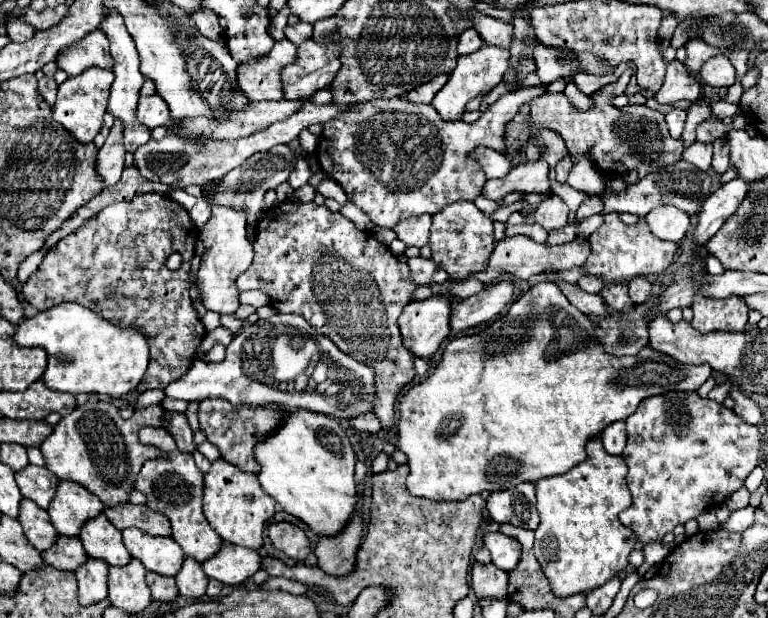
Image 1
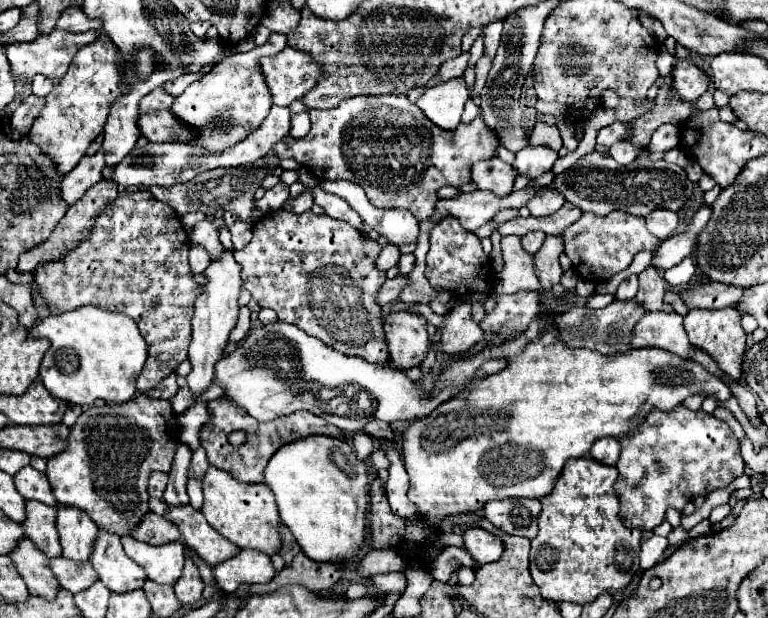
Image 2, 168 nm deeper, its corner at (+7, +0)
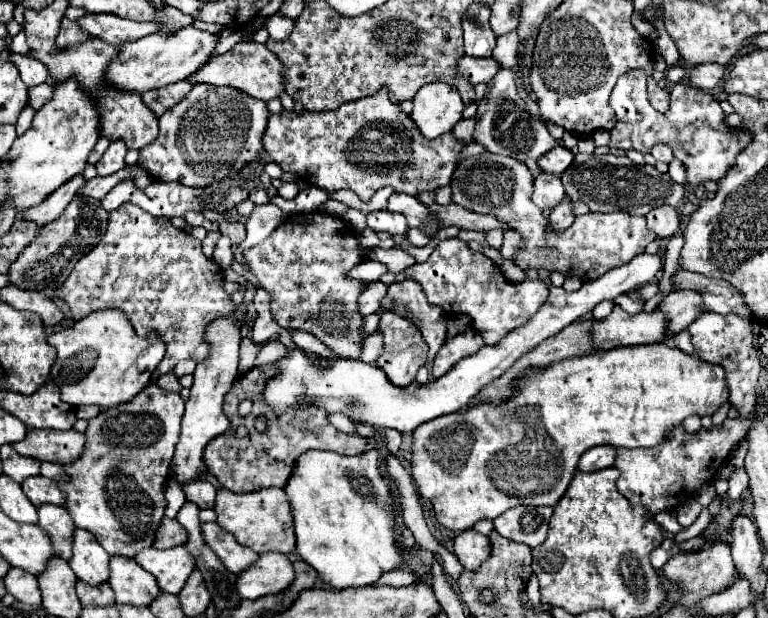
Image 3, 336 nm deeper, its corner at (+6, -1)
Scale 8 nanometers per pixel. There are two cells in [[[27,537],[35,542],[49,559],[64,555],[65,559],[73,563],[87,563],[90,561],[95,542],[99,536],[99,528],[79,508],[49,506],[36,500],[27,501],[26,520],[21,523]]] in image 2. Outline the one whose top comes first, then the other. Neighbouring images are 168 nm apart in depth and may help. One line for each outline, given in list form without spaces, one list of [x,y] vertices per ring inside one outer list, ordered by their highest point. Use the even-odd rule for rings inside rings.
[[[36,500],[27,501],[26,520],[21,523],[27,537],[35,542],[49,559],[60,557],[63,552],[56,529],[59,505],[49,506]]]
[[[59,507],[56,529],[65,559],[73,563],[90,561],[99,528],[79,508]]]

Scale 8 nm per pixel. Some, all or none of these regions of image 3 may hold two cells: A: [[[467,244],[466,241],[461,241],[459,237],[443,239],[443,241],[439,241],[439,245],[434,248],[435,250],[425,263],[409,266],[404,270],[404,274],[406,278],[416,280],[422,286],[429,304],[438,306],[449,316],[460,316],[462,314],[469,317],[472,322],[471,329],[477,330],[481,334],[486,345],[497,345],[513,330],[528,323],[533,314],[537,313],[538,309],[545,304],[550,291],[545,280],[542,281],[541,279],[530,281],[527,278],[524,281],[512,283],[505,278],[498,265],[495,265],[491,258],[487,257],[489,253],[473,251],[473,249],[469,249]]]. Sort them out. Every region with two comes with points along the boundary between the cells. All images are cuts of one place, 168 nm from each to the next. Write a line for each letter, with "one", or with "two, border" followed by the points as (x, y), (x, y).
A: one

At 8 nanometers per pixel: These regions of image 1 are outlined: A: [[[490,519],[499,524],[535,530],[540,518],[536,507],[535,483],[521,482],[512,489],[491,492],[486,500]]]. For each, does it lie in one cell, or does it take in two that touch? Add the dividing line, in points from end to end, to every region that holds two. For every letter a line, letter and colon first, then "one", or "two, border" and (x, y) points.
A: one

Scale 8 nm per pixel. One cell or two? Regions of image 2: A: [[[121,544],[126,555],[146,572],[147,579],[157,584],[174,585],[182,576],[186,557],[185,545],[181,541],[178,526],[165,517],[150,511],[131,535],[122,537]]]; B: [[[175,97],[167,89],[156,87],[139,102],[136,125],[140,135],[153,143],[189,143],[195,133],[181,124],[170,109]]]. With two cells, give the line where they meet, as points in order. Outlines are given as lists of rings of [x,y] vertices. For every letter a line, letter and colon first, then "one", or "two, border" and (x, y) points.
A: two, border (131, 534), (136, 539), (152, 545), (180, 541)
B: two, border (168, 109), (163, 108), (139, 113)

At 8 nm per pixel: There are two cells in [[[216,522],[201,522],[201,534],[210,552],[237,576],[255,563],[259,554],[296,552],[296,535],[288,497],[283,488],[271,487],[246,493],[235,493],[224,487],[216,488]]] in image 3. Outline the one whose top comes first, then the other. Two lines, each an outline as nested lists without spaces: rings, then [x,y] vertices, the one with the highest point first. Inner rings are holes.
[[[224,487],[216,488],[216,522],[221,529],[228,531],[243,546],[250,547],[257,554],[296,552],[296,535],[288,497],[283,488],[271,487],[246,493],[235,493]]]
[[[201,522],[201,534],[210,552],[223,562],[229,572],[237,576],[255,563],[259,554],[243,546],[228,531],[221,529],[217,522]]]

